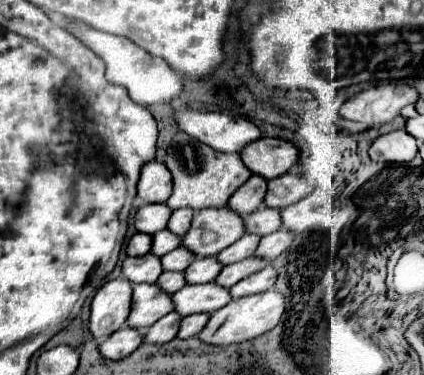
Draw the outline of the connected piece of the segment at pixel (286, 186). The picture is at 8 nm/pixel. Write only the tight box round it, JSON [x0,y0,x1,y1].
[265,173,313,209]

